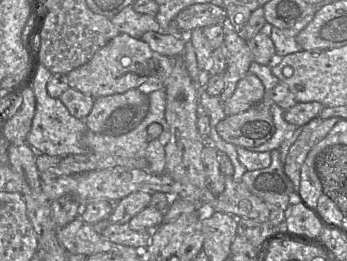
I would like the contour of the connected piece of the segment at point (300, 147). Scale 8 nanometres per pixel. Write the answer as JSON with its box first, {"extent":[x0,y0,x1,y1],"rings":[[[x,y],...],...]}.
{"extent":[279,119,326,193],"rings":[[[313,119],[298,127],[295,133],[286,139],[279,147],[280,157],[284,164],[284,172],[291,180],[295,192],[299,193],[301,167],[308,152],[326,135],[326,128],[319,128],[321,121]]]}

